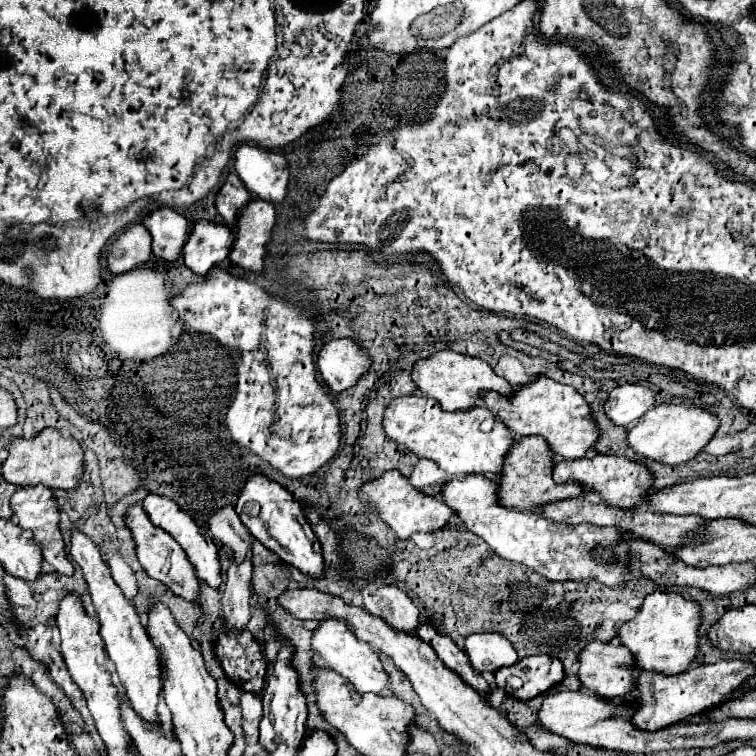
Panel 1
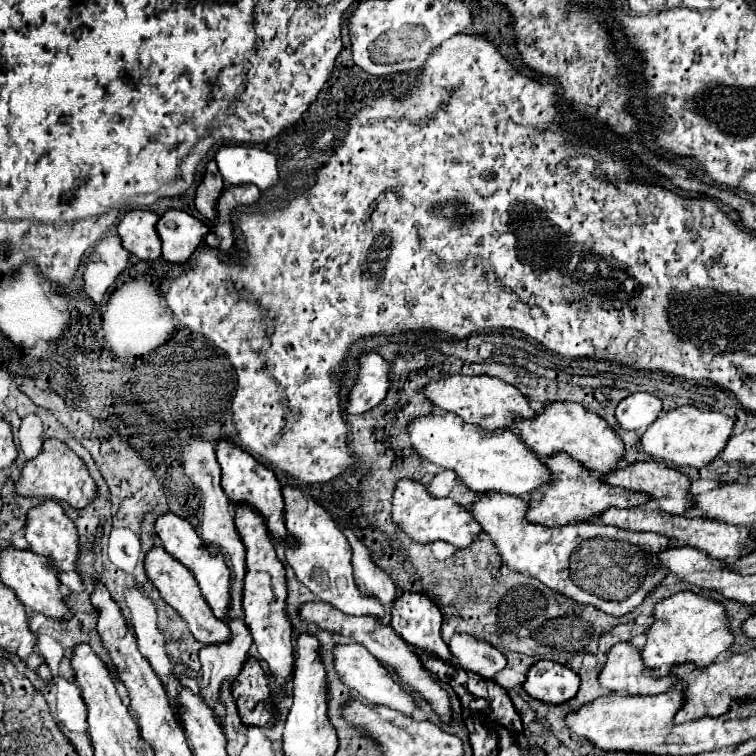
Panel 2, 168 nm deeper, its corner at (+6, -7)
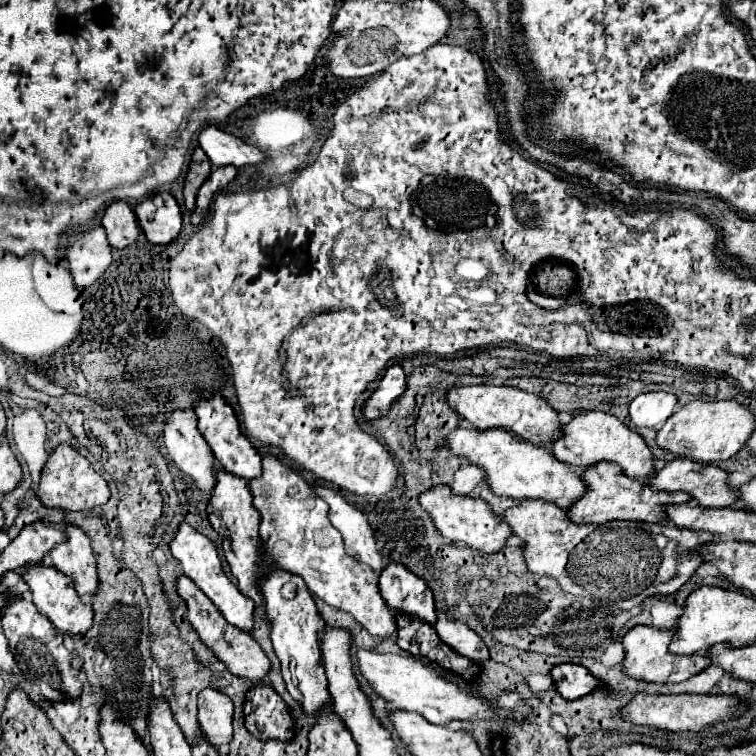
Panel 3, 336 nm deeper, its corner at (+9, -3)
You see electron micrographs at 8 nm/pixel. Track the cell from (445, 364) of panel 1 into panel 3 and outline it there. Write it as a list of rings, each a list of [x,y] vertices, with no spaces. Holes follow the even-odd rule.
[[[499,385],[457,387],[449,391],[447,399],[449,399],[449,405],[453,405],[453,409],[463,419],[471,421],[481,431],[491,427],[507,427],[507,431],[513,431],[515,435],[521,435],[523,439],[535,445],[549,445],[563,435],[557,411],[545,399],[515,387],[499,387]]]

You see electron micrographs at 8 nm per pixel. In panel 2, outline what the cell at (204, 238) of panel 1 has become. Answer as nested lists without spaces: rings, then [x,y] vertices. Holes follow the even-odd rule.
[[[176,209],[162,213],[156,227],[162,239],[162,257],[176,265],[186,263],[210,233],[202,221]]]

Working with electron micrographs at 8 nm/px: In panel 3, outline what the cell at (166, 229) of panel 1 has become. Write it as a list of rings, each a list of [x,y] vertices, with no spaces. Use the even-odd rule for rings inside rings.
[[[113,201],[101,219],[101,225],[107,233],[107,241],[115,249],[123,249],[137,241],[139,223],[133,209],[125,201]]]

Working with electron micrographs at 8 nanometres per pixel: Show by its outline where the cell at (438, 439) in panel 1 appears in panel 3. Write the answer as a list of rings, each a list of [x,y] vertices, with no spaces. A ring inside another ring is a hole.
[[[457,427],[449,435],[447,443],[453,453],[467,457],[473,465],[479,465],[487,473],[489,487],[497,495],[513,499],[545,499],[553,503],[565,503],[565,507],[569,507],[587,491],[587,485],[577,469],[573,469],[569,463],[555,459],[549,449],[531,445],[511,431],[471,431]]]

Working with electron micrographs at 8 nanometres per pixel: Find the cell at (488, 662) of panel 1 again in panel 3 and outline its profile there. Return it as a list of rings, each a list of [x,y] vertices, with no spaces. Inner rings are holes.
[[[437,611],[435,629],[437,629],[437,635],[441,637],[443,643],[447,643],[453,651],[457,651],[459,655],[465,655],[473,663],[489,659],[487,645],[483,643],[483,639],[475,631],[471,631],[467,627],[467,623],[457,621],[457,619],[449,619],[443,611]]]

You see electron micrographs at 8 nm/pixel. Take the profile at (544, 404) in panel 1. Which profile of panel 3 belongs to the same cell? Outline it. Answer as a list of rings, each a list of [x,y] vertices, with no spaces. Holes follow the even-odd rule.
[[[597,411],[579,413],[569,425],[565,425],[563,437],[553,441],[551,451],[557,459],[561,459],[569,465],[581,467],[581,469],[597,465],[599,461],[613,461],[613,463],[623,465],[625,475],[629,475],[633,479],[645,481],[655,473],[655,459],[653,459],[651,449],[643,441],[643,437],[637,431],[631,431],[621,419],[617,419],[613,415],[597,413]]]

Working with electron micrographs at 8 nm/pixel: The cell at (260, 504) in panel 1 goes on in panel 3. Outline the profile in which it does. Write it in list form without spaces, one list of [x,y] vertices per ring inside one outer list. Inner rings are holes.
[[[215,393],[211,397],[199,397],[197,403],[193,405],[193,409],[195,409],[195,415],[199,419],[199,431],[205,435],[209,447],[213,449],[215,459],[219,461],[219,465],[225,471],[239,475],[239,477],[245,477],[247,481],[261,475],[261,457],[255,451],[255,447],[249,443],[249,439],[241,433],[233,407],[221,395]]]

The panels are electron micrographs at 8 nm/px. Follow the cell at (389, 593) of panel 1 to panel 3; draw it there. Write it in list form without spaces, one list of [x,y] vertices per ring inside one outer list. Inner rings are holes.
[[[313,487],[313,491],[329,505],[329,521],[343,535],[345,551],[349,551],[349,555],[373,567],[373,571],[381,573],[383,559],[375,549],[373,529],[365,513],[361,513],[355,505],[347,503],[335,489]]]

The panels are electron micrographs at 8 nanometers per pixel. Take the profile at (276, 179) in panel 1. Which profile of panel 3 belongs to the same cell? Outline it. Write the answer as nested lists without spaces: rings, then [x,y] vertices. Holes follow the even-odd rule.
[[[207,125],[199,133],[199,145],[215,167],[225,167],[229,163],[235,167],[261,163],[261,151],[257,151],[257,147],[243,143],[239,137],[217,125]]]

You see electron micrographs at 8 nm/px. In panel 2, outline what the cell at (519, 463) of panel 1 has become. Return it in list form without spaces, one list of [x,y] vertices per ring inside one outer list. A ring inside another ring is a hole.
[[[566,453],[548,455],[544,465],[550,471],[550,483],[542,485],[540,489],[534,489],[528,495],[526,519],[530,523],[560,527],[560,525],[568,525],[568,523],[588,521],[590,517],[598,515],[600,511],[606,511],[608,507],[634,507],[634,505],[648,501],[648,495],[640,495],[640,493],[634,493],[628,489],[610,487],[610,485],[602,483],[598,477],[594,477],[586,467],[576,463]]]

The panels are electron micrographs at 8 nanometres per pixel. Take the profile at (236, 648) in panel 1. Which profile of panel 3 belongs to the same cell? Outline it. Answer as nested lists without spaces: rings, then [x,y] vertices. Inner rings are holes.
[[[271,685],[253,687],[245,701],[245,727],[259,741],[291,741],[295,737],[295,723],[287,703],[273,691]]]

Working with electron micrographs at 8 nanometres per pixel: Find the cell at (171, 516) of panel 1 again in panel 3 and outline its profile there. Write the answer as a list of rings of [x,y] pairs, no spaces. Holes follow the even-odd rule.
[[[181,523],[175,539],[171,541],[171,553],[183,565],[183,573],[215,603],[215,607],[221,611],[221,615],[227,619],[227,623],[231,623],[231,625],[235,625],[235,627],[239,627],[241,631],[247,631],[247,633],[253,631],[255,603],[249,597],[245,597],[239,591],[239,587],[235,583],[231,583],[229,577],[223,573],[221,559],[217,555],[217,547],[213,545],[213,541],[209,541],[205,535],[197,533],[187,523]]]

